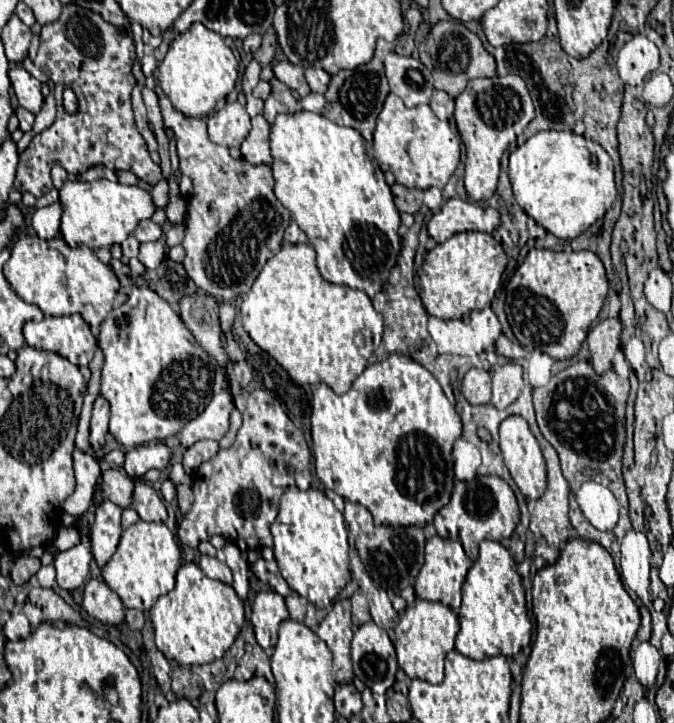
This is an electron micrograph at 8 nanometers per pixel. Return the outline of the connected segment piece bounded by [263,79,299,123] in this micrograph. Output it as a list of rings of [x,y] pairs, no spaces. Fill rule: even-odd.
[[[271,79],[269,83],[271,83],[271,95],[265,99],[263,117],[269,123],[273,123],[277,113],[283,113],[283,111],[285,113],[295,113],[299,109],[299,101],[285,83],[281,83],[277,79]]]

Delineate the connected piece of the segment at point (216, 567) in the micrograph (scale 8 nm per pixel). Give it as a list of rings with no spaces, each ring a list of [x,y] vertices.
[[[201,555],[199,559],[199,567],[201,571],[211,577],[211,579],[217,579],[217,581],[223,581],[223,583],[231,583],[233,577],[231,577],[231,569],[221,563],[217,557],[209,557],[209,555]]]

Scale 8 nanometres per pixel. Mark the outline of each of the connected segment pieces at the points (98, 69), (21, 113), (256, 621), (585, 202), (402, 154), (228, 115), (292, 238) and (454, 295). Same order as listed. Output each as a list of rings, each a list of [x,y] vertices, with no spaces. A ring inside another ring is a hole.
[[[63,5],[61,17],[43,25],[41,47],[33,63],[53,81],[57,117],[55,123],[35,135],[23,151],[17,165],[15,189],[35,197],[45,195],[51,189],[51,167],[55,163],[71,175],[99,165],[113,171],[133,171],[145,183],[157,185],[161,167],[151,161],[131,109],[131,89],[135,85],[131,69],[135,57],[135,41],[129,31],[117,29],[99,13],[81,9],[79,5]],[[65,87],[71,87],[79,99],[79,111],[75,115],[63,111],[61,93]]]
[[[19,107],[17,109],[17,117],[19,117],[19,129],[25,133],[25,131],[31,131],[33,129],[33,121],[35,121],[35,115],[33,113],[29,113],[27,109],[23,109],[23,107]]]
[[[261,591],[253,601],[253,623],[254,634],[257,643],[269,651],[277,643],[277,629],[279,623],[289,617],[285,599],[277,591]]]
[[[539,131],[527,139],[509,157],[509,179],[523,211],[563,241],[589,229],[617,197],[609,155],[601,145],[571,131]]]
[[[389,93],[385,105],[377,117],[377,127],[373,133],[373,157],[379,163],[389,165],[397,183],[405,187],[443,189],[453,175],[461,155],[461,139],[451,131],[447,121],[437,119],[429,105],[417,105],[407,109],[403,101]]]
[[[227,103],[207,117],[209,139],[223,147],[239,147],[251,130],[251,118],[241,103]]]
[[[291,223],[285,231],[285,241],[287,243],[307,243],[307,235],[295,223]]]
[[[455,233],[445,243],[431,249],[423,261],[419,283],[421,301],[429,315],[439,319],[461,319],[473,309],[485,309],[491,305],[495,291],[501,285],[501,275],[507,265],[507,255],[489,233]]]

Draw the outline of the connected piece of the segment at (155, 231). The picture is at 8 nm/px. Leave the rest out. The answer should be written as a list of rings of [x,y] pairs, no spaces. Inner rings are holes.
[[[145,219],[145,221],[141,221],[139,225],[137,225],[137,229],[135,229],[135,239],[137,241],[157,241],[157,239],[161,239],[161,227],[159,225],[155,225],[151,219]]]

